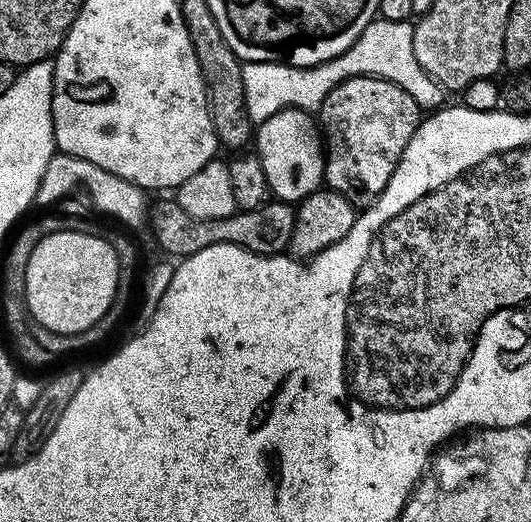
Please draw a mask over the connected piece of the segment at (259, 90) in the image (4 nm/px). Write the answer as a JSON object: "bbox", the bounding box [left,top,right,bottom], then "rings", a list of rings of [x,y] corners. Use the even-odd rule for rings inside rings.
{"bbox":[242,18,446,122],"rings":[[[374,18],[348,50],[327,62],[316,64],[314,68],[292,68],[289,64],[267,62],[246,63],[242,70],[246,114],[251,121],[260,122],[284,108],[320,109],[323,98],[327,98],[335,86],[356,76],[378,76],[403,86],[403,90],[407,90],[407,94],[411,94],[423,110],[437,110],[446,103],[446,89],[436,84],[427,70],[419,66],[419,58],[415,58],[413,24],[409,20],[391,22]]]}

